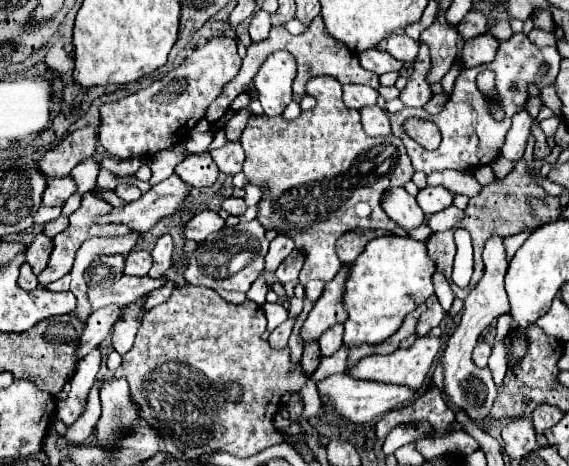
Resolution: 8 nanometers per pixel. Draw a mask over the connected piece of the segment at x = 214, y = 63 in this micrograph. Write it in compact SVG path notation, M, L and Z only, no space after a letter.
M219 35L195 49L175 71L167 73L147 89L141 89L123 99L101 105L101 125L97 129L99 143L113 157L129 159L135 155L151 157L157 151L169 149L183 141L183 137L205 117L207 107L221 93L223 85L231 81L241 67L237 43L233 37Z

